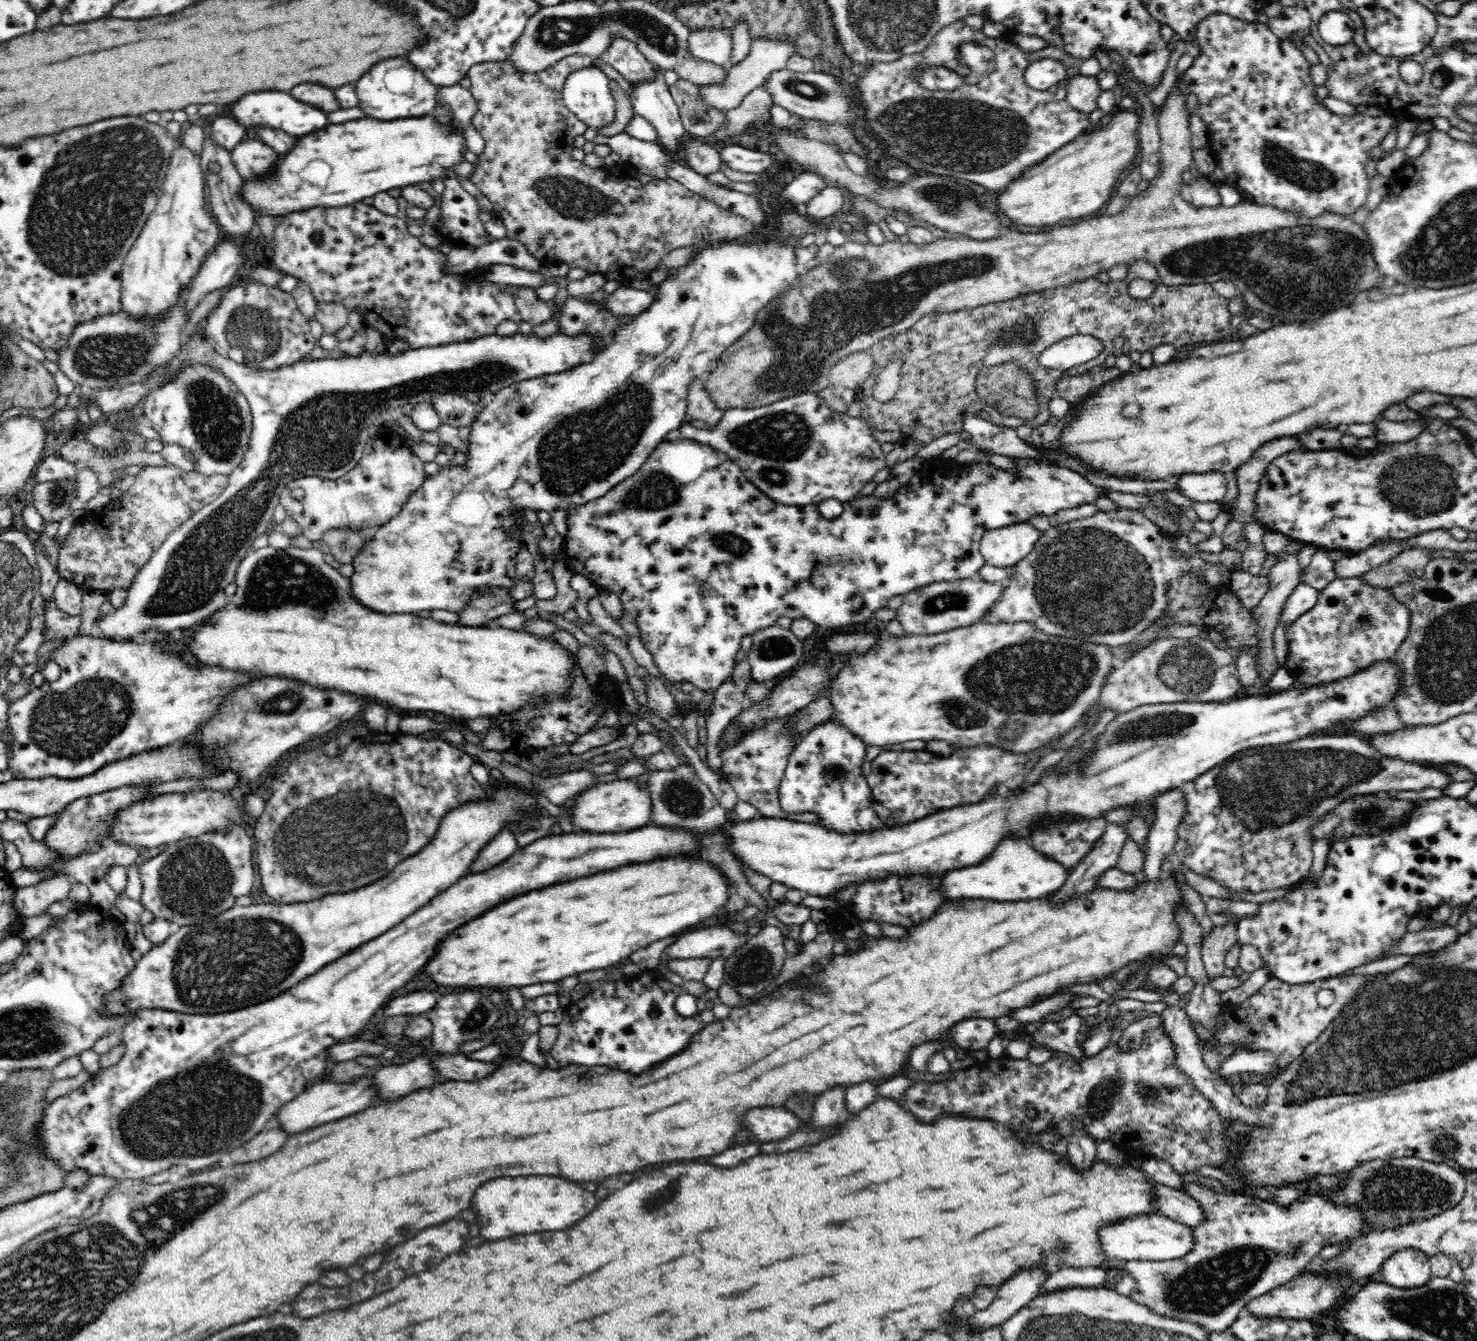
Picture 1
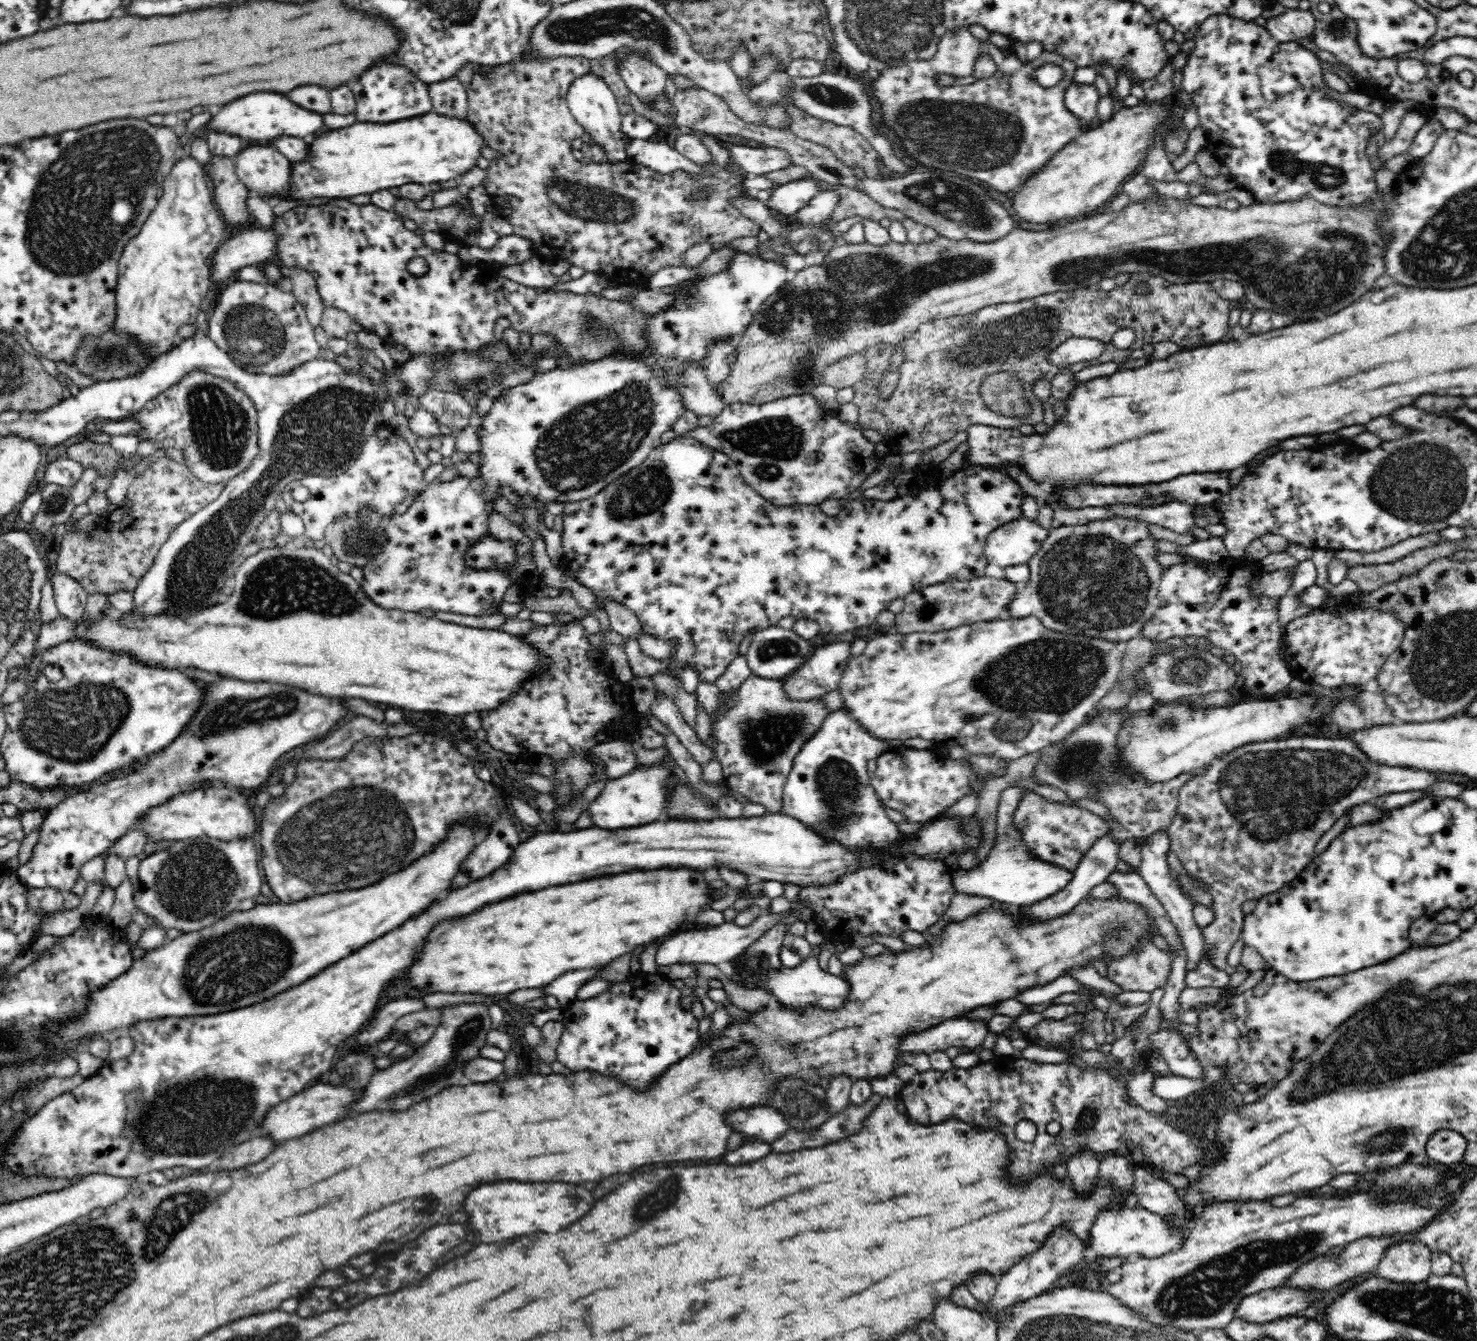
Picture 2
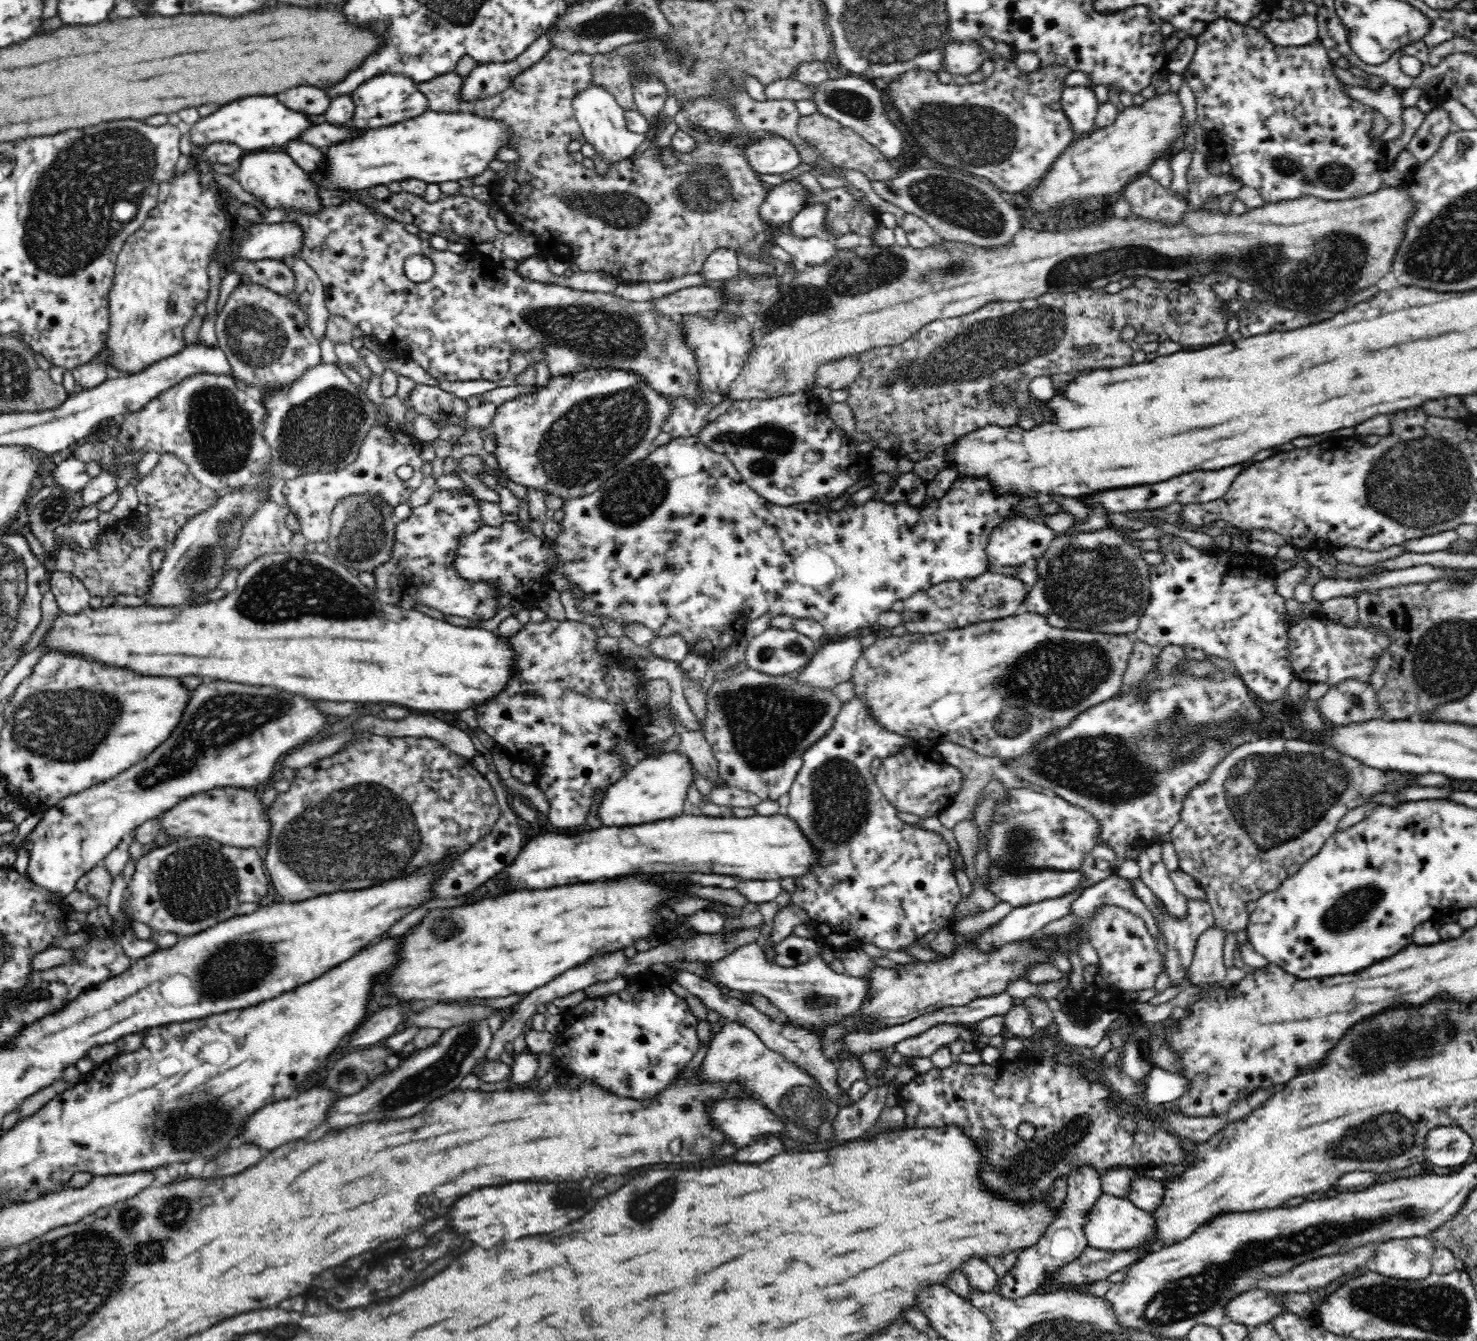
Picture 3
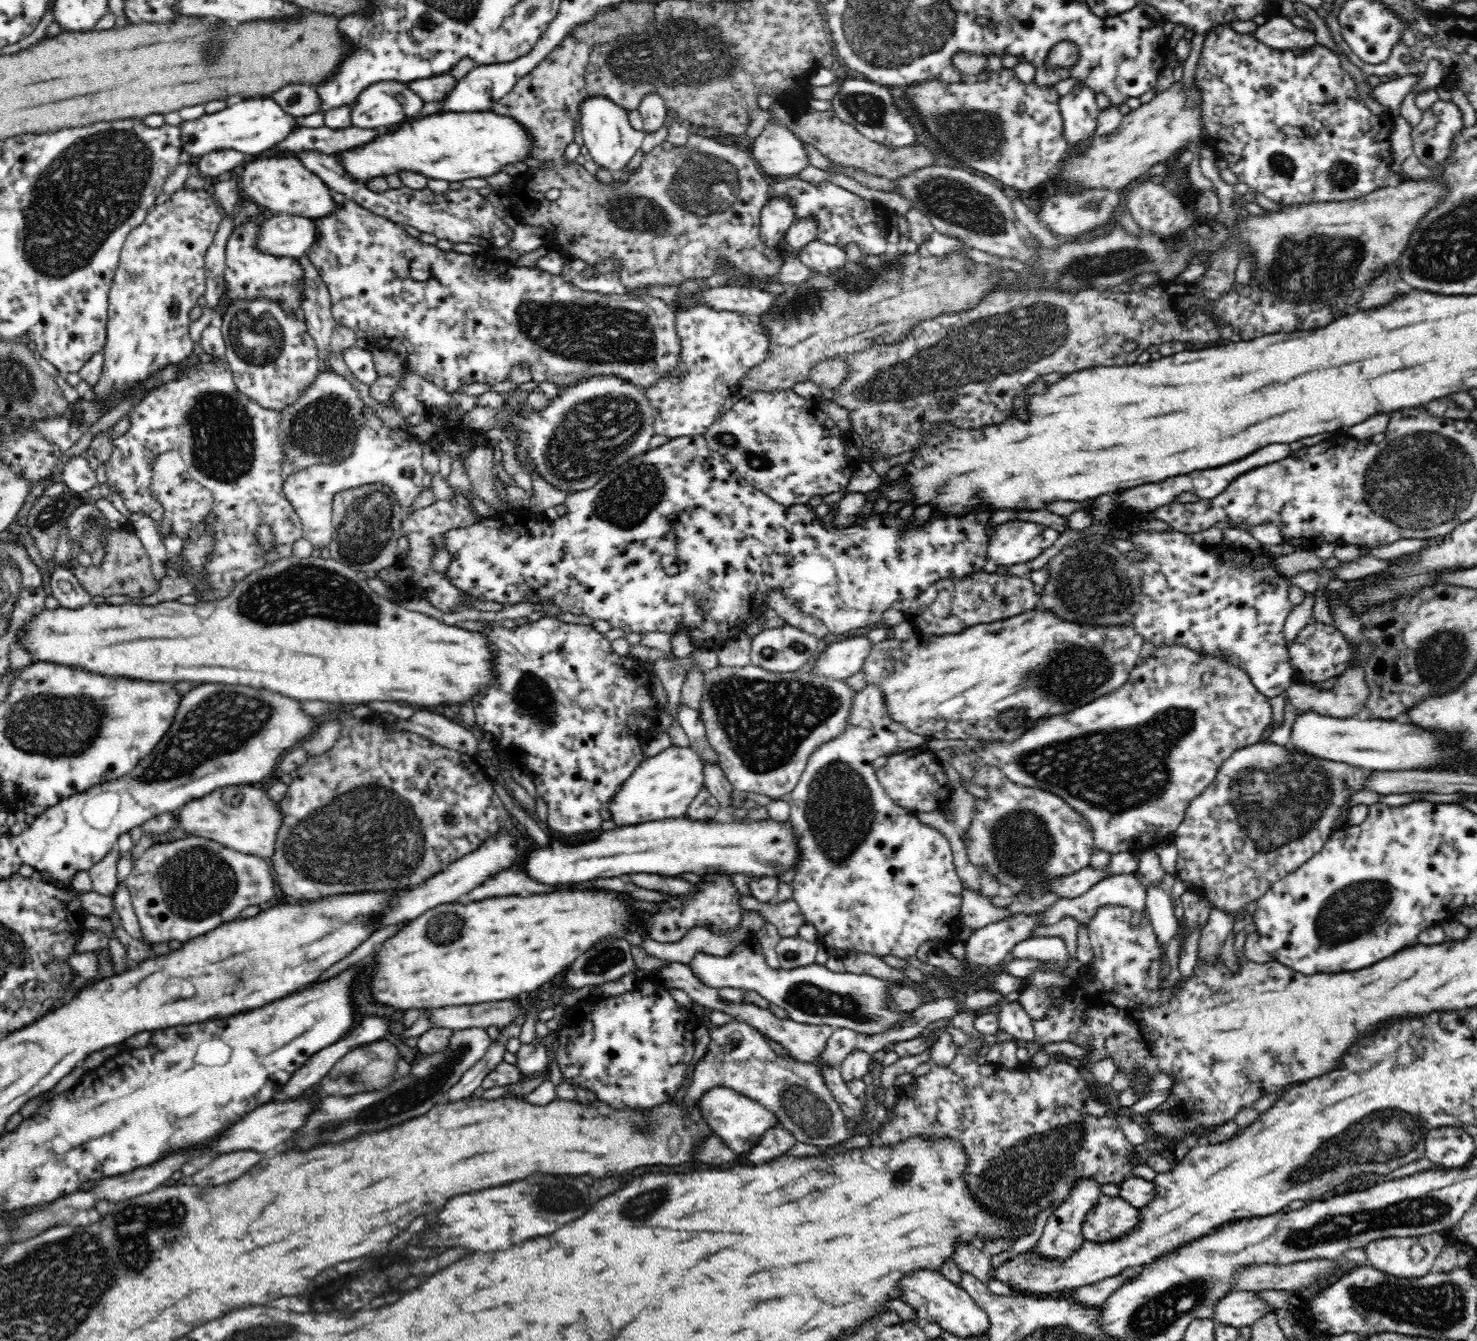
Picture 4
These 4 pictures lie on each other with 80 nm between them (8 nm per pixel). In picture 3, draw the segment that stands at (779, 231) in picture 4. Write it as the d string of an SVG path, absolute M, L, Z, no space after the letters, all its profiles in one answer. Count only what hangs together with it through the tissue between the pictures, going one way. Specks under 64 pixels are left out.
M784 181L769 188L759 214L765 226L787 228L790 222L805 208L809 190L799 181Z

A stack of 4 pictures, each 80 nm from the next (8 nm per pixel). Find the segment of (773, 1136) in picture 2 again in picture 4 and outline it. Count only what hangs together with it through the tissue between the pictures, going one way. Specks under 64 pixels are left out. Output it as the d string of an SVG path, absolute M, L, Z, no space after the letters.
M715 1086L707 1090L699 1098L699 1111L711 1130L737 1154L750 1150L767 1130L780 1126L777 1116L771 1110L730 1087Z

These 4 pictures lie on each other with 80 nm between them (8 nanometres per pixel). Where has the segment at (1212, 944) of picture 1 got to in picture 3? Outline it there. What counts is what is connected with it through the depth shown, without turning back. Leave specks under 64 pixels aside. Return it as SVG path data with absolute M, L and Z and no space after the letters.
M1283 736L1276 738L1276 740L1262 740L1255 737L1251 742L1233 749L1224 760L1214 766L1214 770L1212 770L1212 774L1210 774L1208 780L1192 786L1186 792L1186 796L1182 800L1180 821L1168 832L1165 841L1174 845L1174 850L1179 856L1179 868L1186 872L1186 874L1190 874L1192 878L1195 878L1198 884L1206 891L1207 901L1213 910L1214 925L1224 931L1225 938L1229 932L1236 934L1238 931L1246 929L1249 920L1249 914L1246 911L1246 902L1250 902L1250 900L1257 901L1264 894L1276 890L1281 882L1296 874L1296 871L1300 870L1300 867L1309 858L1312 858L1317 852L1320 852L1324 842L1335 832L1339 820L1350 809L1368 804L1371 798L1381 792L1399 793L1406 786L1410 786L1410 778L1412 778L1410 774L1402 774L1402 772L1394 772L1394 770L1386 770L1384 772L1384 770L1366 766L1363 762L1358 761L1358 759L1340 753L1332 745L1314 743L1314 741L1309 742L1300 738L1285 740Z

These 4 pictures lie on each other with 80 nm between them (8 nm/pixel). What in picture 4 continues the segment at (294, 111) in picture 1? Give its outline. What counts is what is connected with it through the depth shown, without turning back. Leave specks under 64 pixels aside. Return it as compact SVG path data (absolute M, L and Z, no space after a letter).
M271 96L248 97L230 101L227 106L212 114L204 113L192 121L182 121L181 146L192 156L204 156L212 150L239 150L247 156L258 156L273 149L298 127L296 116L284 112Z

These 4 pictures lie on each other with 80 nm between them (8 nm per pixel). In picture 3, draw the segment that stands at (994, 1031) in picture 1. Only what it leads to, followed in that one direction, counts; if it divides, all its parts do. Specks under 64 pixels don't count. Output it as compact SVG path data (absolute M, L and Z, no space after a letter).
M941 1023L932 1026L926 1032L920 1032L906 1040L900 1040L891 1049L904 1056L929 1057L939 1048L946 1048L956 1040L974 1043L982 1035L977 1025Z

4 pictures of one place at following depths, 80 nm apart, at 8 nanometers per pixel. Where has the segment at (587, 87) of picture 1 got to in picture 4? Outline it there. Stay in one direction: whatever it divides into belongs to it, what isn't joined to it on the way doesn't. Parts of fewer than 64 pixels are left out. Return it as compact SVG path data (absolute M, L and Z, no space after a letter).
M590 94L580 100L577 113L589 157L594 159L598 166L604 166L614 174L618 174L618 170L622 170L632 160L634 152L638 152L646 132L634 130L628 120L628 111L603 94L594 94L594 96Z

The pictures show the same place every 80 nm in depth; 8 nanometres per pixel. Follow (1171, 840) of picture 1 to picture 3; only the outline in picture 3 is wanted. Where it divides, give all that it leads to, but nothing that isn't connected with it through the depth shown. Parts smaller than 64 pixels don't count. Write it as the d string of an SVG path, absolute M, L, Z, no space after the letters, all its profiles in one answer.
M1164 839L1152 842L1142 848L1137 864L1139 878L1159 898L1167 913L1174 919L1183 921L1187 915L1189 900L1176 889L1162 858Z

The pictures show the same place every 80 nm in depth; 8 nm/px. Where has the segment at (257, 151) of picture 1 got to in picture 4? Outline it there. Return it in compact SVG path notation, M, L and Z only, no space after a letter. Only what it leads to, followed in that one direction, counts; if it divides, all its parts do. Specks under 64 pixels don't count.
M261 154L251 156L243 165L241 175L242 192L252 198L252 202L278 214L289 214L308 219L330 215L340 208L331 198L332 191L316 174L310 172L302 162L293 156Z

